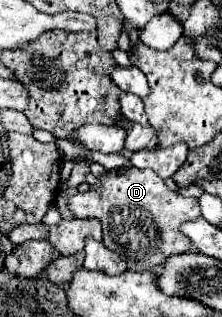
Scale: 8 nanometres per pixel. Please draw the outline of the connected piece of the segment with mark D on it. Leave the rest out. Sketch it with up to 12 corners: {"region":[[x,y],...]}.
{"region":[[154,170],[104,174],[68,200],[130,270],[194,252],[198,198]]}

